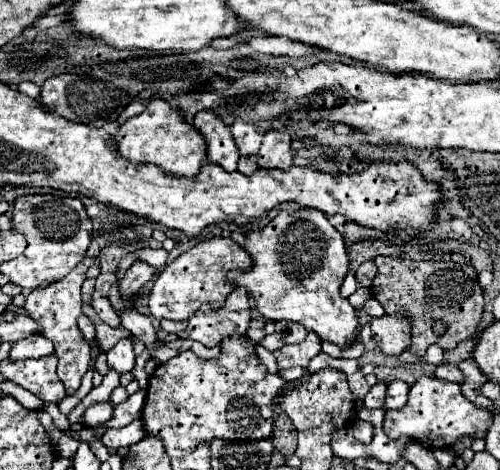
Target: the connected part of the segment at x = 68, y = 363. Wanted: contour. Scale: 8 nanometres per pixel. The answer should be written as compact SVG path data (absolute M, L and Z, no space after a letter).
M85 257L61 281L49 285L45 289L35 289L33 293L29 293L27 303L25 303L25 311L43 327L43 335L55 343L55 355L57 355L57 361L59 361L57 375L59 375L61 383L65 385L67 395L73 395L79 389L81 377L89 369L89 349L91 347L83 337L79 339L81 333L77 329L77 317L81 315L81 305L83 305L83 301L81 301L81 285L83 285L85 273L87 273L87 269L91 265L93 265L93 259Z

